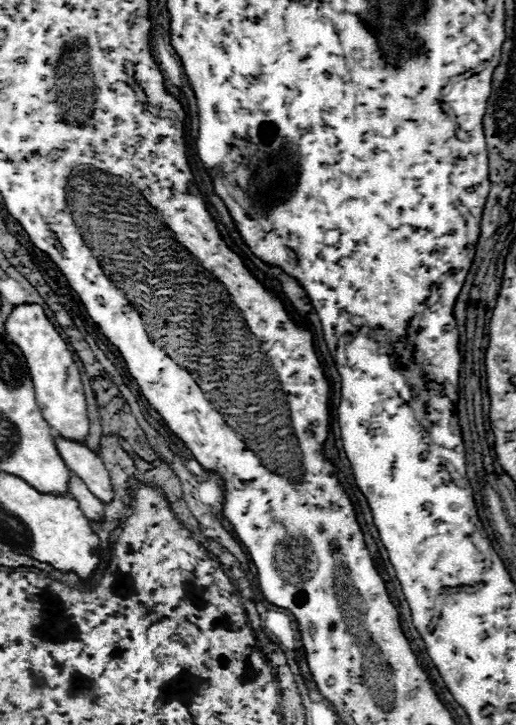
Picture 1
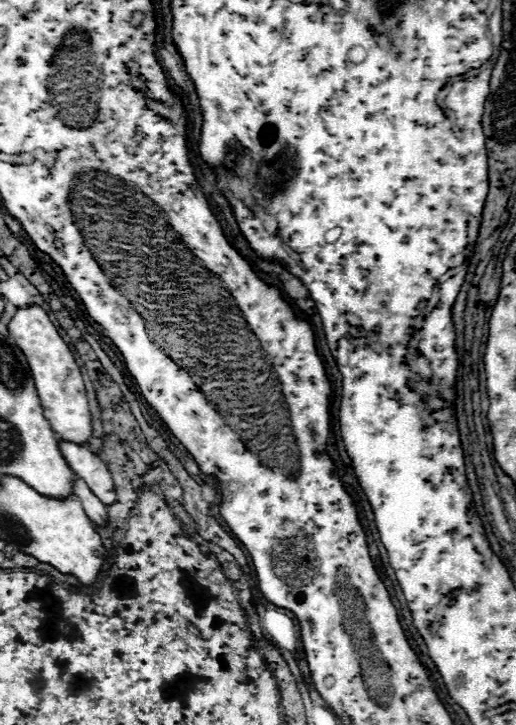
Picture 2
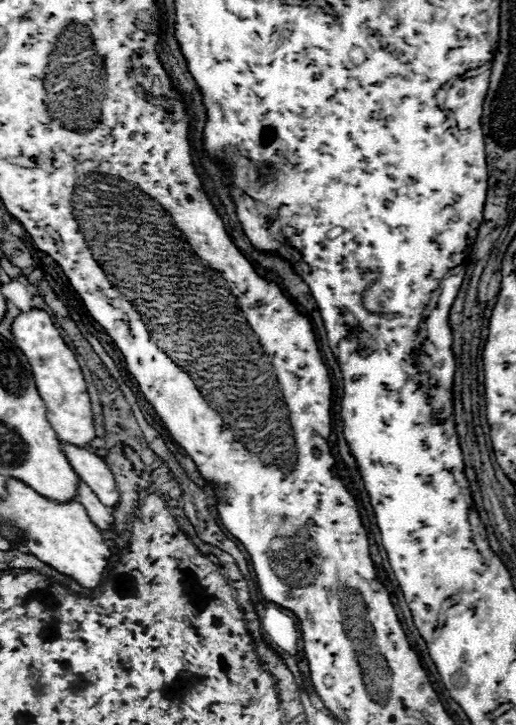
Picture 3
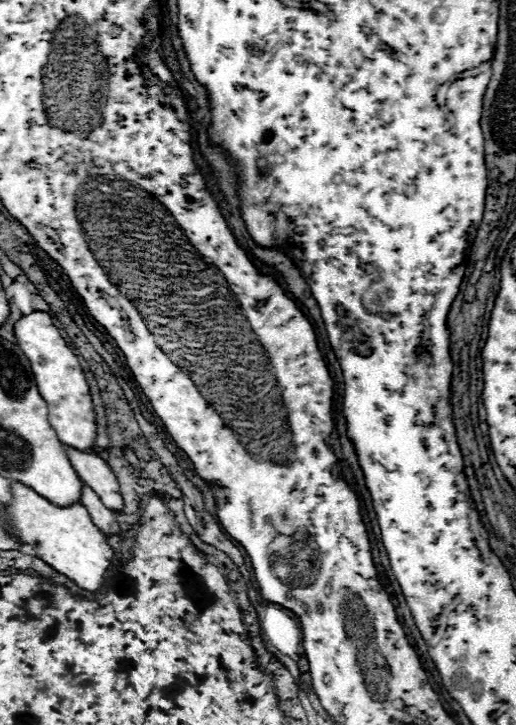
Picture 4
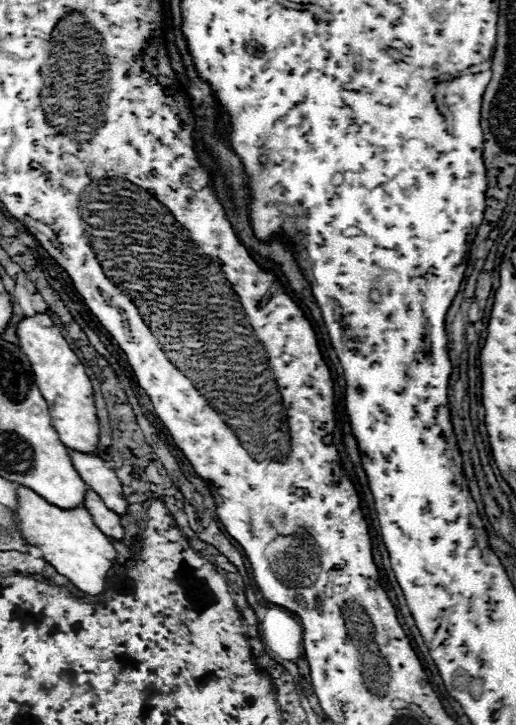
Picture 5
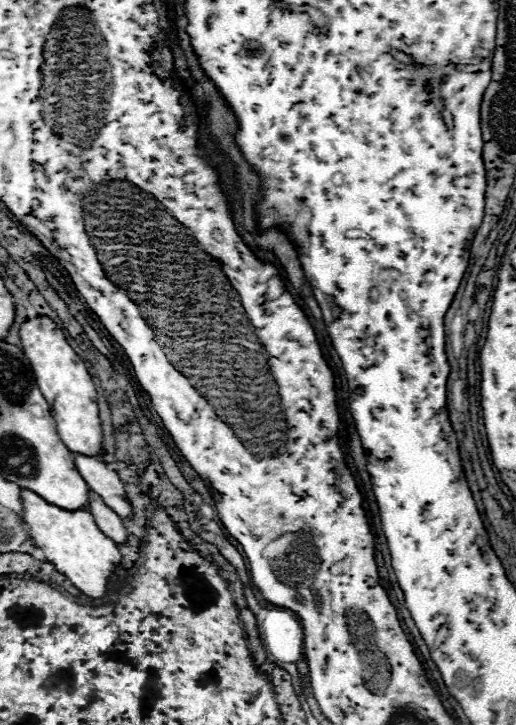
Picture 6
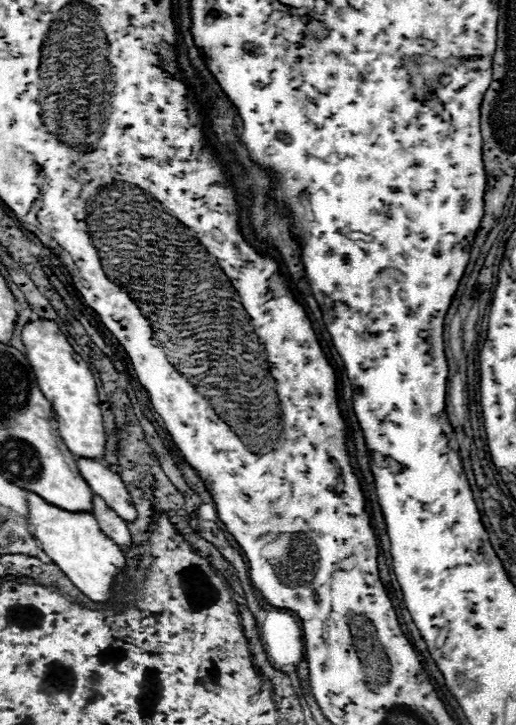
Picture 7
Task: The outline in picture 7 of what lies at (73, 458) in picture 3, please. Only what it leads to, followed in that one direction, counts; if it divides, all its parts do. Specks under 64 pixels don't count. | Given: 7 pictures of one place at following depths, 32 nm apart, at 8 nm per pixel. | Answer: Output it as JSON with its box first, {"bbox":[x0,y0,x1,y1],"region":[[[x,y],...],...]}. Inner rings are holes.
{"bbox":[78,458,138,522],"region":[[[78,458],[78,470],[82,478],[88,482],[94,494],[98,494],[122,520],[134,522],[138,512],[132,504],[132,498],[122,482],[122,478],[112,472],[110,468],[104,468],[98,460],[88,460],[88,458]]]}

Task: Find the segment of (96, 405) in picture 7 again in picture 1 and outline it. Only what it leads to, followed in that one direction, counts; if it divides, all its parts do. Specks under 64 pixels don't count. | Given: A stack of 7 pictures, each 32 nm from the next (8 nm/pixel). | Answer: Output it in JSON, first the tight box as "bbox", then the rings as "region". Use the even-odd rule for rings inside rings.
{"bbox":[6,304,90,442],"region":[[[38,304],[16,306],[6,322],[6,334],[24,352],[24,358],[28,360],[28,370],[34,382],[36,400],[42,408],[44,420],[52,426],[52,430],[58,436],[74,442],[84,442],[90,432],[90,420],[80,372],[72,352],[68,350],[62,336],[56,332],[54,324],[44,314],[42,306]]]}

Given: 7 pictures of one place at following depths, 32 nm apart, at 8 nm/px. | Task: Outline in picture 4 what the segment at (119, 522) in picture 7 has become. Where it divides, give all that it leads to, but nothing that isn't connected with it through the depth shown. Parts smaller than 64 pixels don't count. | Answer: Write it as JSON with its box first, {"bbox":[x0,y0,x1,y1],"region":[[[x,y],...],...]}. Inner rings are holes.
{"bbox":[80,486,122,536],"region":[[[84,486],[84,490],[82,490],[80,504],[82,504],[84,508],[88,508],[88,514],[90,514],[92,522],[94,522],[104,534],[116,534],[116,536],[122,534],[122,530],[120,530],[120,526],[118,526],[118,522],[116,522],[116,514],[114,514],[110,508],[106,508],[106,506],[102,504],[102,500],[98,498],[98,494],[92,492],[88,486]]]}

